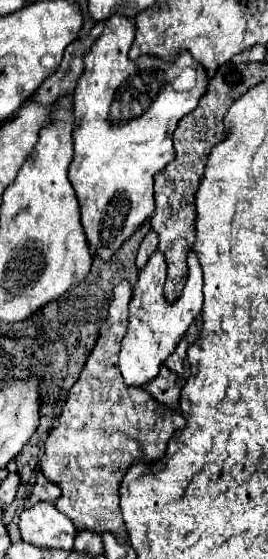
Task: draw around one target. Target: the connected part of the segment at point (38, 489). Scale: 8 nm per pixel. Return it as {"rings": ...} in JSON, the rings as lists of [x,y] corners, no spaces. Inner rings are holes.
{"rings":[[[40,472],[40,474],[36,476],[36,484],[34,484],[34,490],[32,490],[32,494],[30,494],[30,504],[40,502],[40,500],[44,500],[44,502],[56,502],[56,500],[60,498],[60,494],[62,494],[60,486],[56,486],[54,482],[50,482],[50,480]]]}

